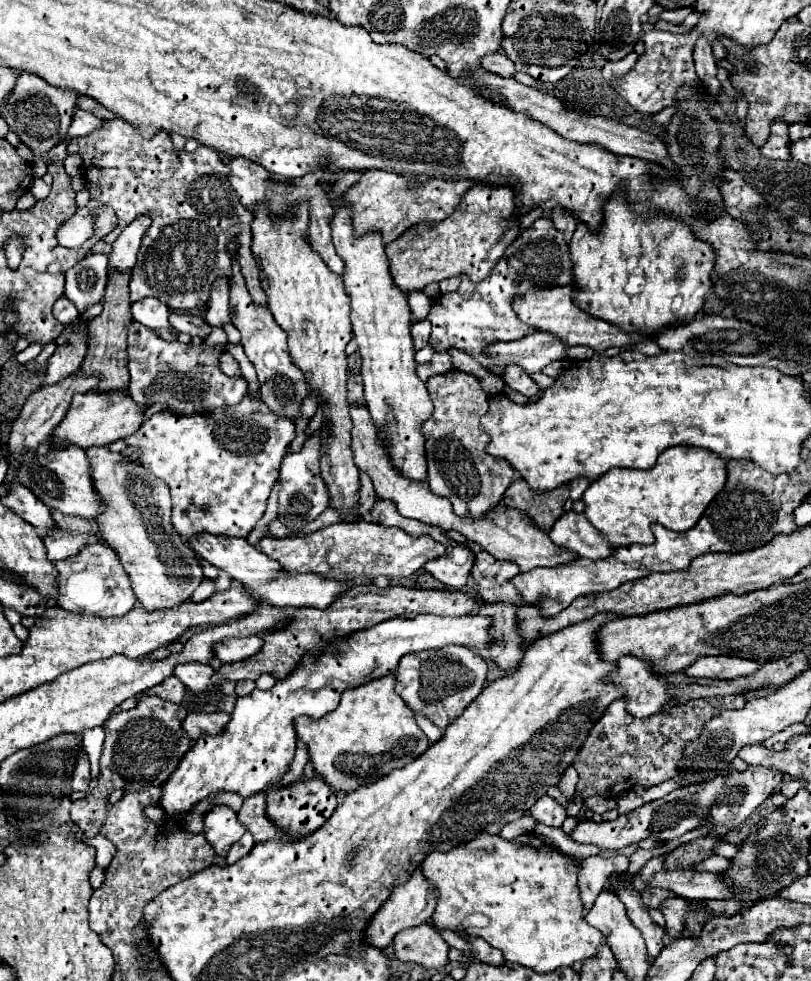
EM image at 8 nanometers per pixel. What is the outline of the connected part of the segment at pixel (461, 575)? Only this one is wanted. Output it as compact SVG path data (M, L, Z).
M450 539L445 541L448 548L446 554L438 556L436 560L430 560L426 564L426 570L448 588L462 590L470 578L470 570L476 556L466 544L458 544Z

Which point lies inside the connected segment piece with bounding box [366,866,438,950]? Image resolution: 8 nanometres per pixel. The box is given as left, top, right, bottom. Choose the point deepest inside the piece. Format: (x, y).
(413, 903)

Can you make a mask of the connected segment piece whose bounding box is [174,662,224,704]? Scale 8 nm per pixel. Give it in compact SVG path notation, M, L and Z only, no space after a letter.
M186 662L178 664L174 670L174 676L182 680L182 684L192 692L200 696L210 696L210 704L220 704L222 700L222 690L212 682L214 668L210 664L202 662Z

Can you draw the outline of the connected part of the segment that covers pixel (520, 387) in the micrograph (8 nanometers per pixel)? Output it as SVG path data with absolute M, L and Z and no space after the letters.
M508 366L504 372L504 382L528 398L534 398L540 394L540 386L532 380L530 374L524 374L524 370L520 370L520 366Z

